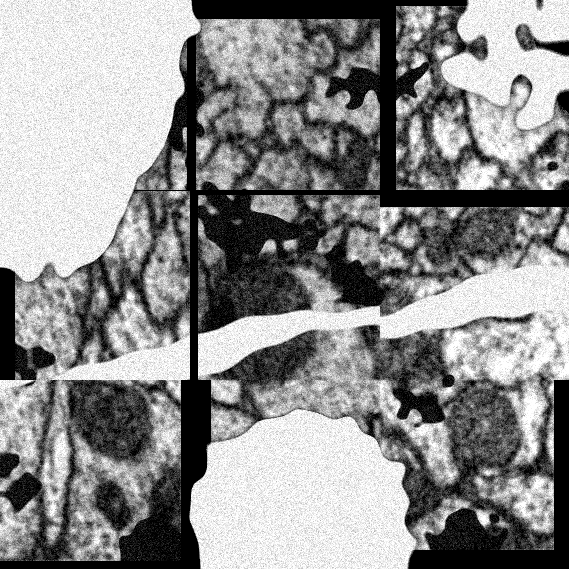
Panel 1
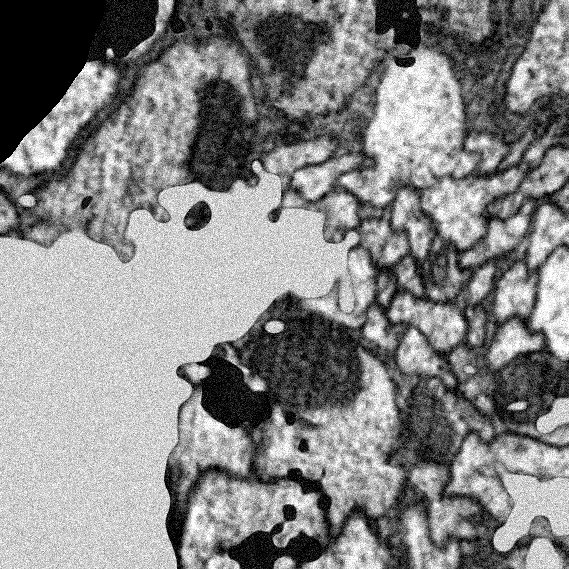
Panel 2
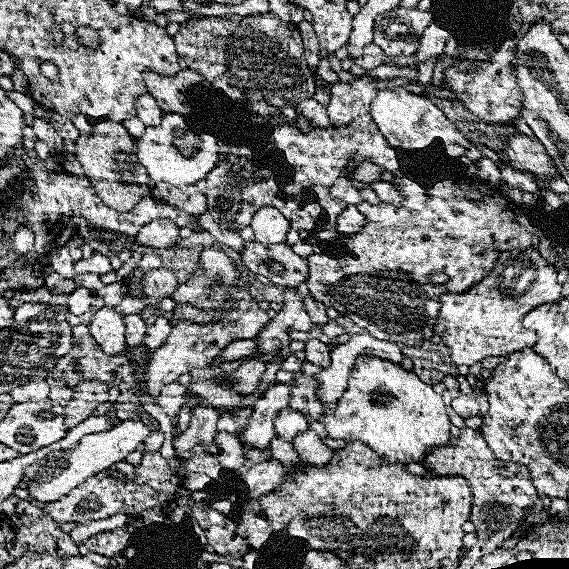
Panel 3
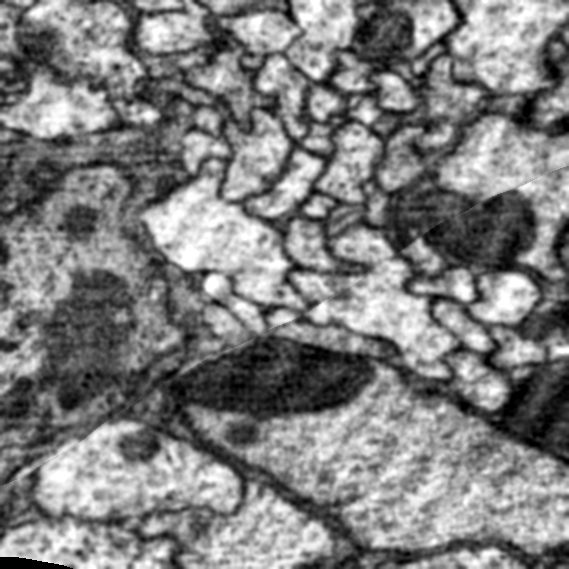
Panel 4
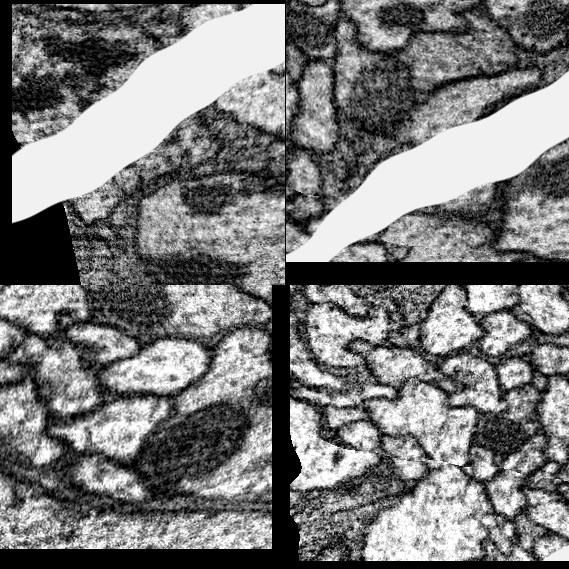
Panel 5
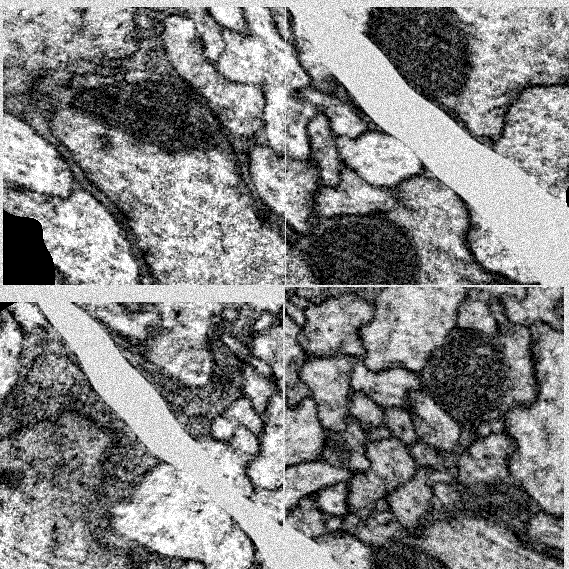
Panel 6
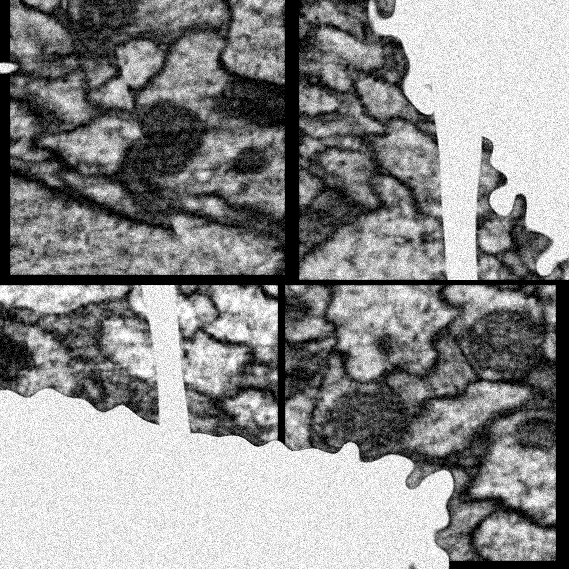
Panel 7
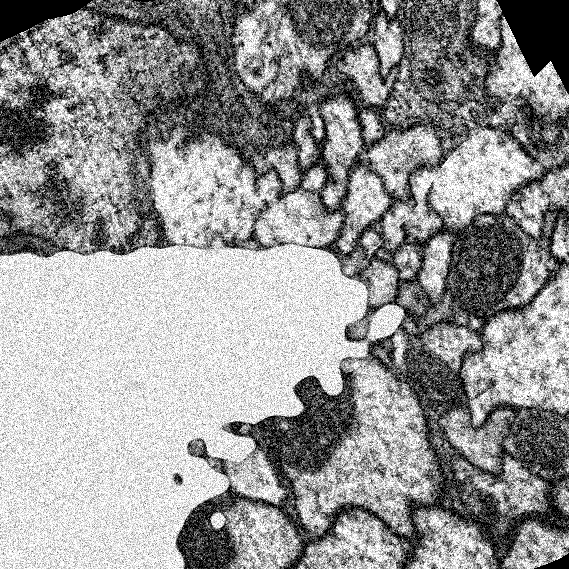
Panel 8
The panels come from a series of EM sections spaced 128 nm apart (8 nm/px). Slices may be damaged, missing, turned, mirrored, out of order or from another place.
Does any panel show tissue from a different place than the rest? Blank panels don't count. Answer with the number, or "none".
3

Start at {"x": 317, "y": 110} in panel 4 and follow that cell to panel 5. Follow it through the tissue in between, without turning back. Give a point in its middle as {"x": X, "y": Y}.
{"x": 512, "y": 373}

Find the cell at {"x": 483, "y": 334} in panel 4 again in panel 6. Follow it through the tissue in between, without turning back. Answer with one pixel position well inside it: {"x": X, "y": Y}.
{"x": 324, "y": 152}

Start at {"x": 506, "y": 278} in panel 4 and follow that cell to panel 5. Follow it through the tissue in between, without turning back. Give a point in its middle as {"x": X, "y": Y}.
{"x": 169, "y": 366}

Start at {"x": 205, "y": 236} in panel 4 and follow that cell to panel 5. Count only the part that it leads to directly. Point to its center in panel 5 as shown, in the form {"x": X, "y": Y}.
{"x": 446, "y": 518}

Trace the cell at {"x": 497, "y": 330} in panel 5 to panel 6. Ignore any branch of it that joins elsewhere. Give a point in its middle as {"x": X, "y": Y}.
{"x": 388, "y": 388}

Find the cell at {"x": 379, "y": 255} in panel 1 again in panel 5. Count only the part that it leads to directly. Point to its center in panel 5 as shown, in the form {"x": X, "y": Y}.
{"x": 318, "y": 119}

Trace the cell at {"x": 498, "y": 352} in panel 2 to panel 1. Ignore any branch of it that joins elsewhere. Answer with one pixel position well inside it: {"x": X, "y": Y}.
{"x": 473, "y": 177}

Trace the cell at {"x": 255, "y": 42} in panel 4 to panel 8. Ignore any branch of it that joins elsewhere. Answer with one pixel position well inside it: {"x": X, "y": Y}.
{"x": 394, "y": 158}

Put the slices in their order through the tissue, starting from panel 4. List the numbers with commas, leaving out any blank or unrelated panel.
4, 6, 8, 2, 1, 7, 5

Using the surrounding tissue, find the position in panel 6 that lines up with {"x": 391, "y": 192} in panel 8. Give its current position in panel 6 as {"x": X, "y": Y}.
{"x": 332, "y": 350}

